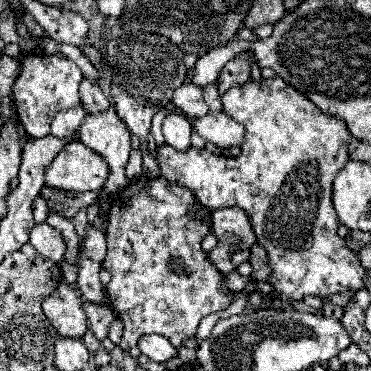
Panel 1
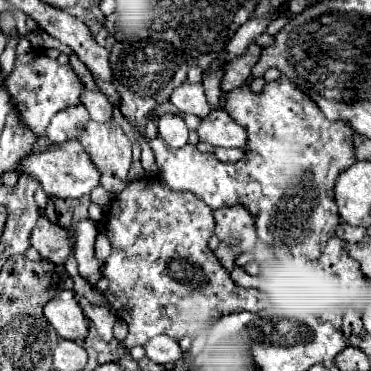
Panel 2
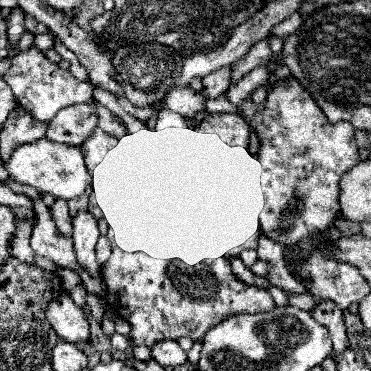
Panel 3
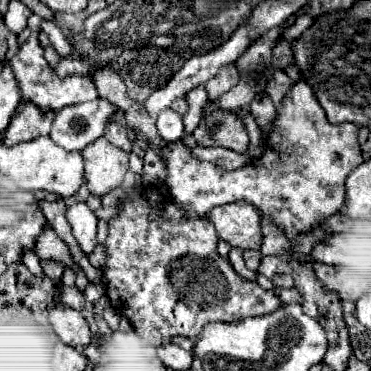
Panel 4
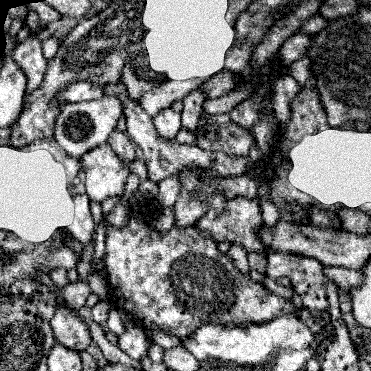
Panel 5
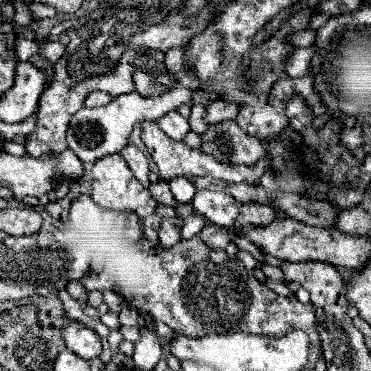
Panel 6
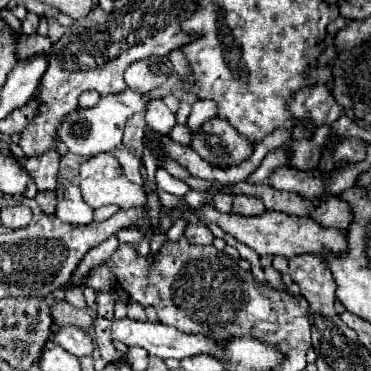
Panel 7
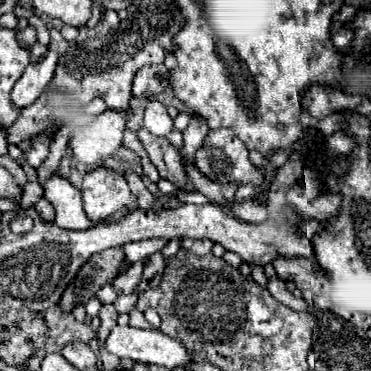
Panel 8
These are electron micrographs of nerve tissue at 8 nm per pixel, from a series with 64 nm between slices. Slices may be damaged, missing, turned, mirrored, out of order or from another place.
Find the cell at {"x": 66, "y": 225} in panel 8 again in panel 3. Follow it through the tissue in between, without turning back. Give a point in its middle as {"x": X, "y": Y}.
{"x": 86, "y": 230}

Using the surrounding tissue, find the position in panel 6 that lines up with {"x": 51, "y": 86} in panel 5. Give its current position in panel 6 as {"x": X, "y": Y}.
{"x": 61, "y": 91}

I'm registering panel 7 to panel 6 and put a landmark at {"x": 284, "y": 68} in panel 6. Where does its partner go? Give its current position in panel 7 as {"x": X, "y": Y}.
{"x": 294, "y": 73}

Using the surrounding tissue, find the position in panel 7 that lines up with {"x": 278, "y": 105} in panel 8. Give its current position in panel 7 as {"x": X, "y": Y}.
{"x": 277, "y": 96}

